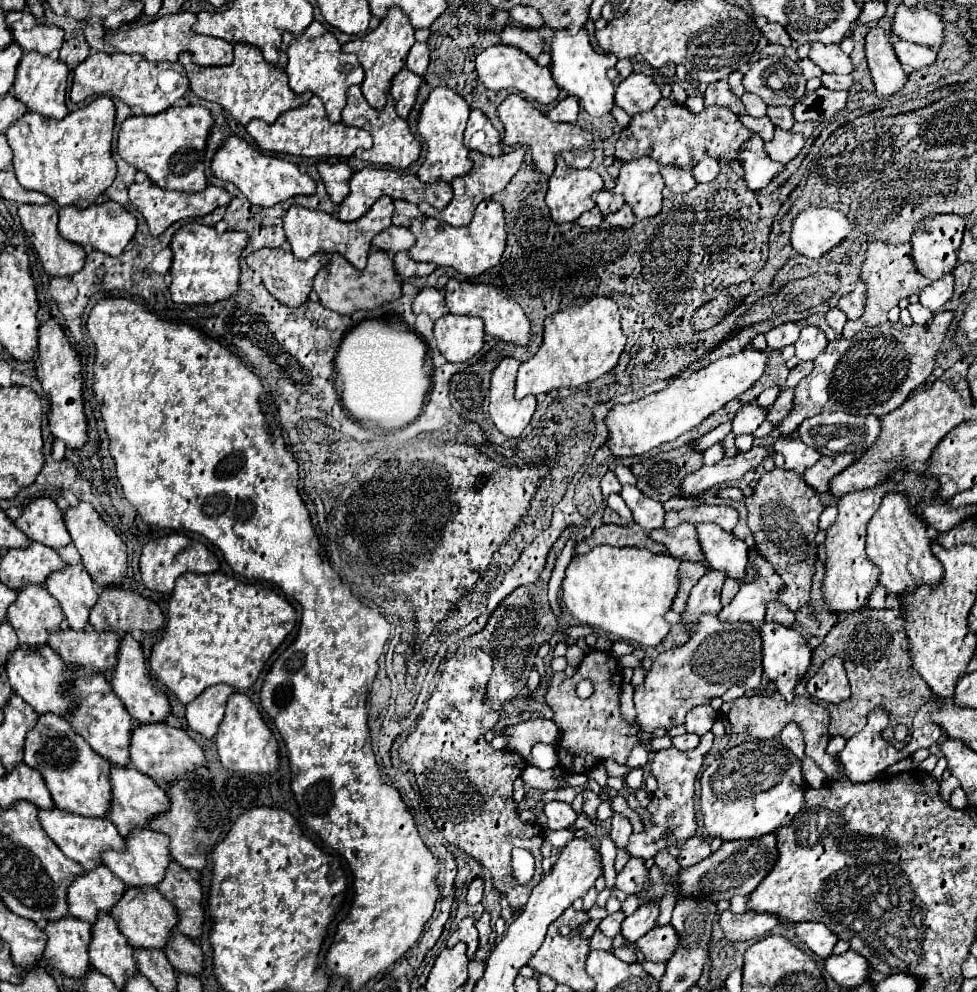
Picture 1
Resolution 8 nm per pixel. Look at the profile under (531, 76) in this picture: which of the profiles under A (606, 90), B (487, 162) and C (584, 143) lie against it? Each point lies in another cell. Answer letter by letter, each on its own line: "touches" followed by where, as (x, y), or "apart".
A: touches (553, 77)
B: apart
C: touches (524, 96)

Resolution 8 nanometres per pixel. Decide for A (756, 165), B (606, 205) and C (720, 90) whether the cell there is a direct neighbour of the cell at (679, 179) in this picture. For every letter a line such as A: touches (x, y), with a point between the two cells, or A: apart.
A: apart
B: apart
C: apart

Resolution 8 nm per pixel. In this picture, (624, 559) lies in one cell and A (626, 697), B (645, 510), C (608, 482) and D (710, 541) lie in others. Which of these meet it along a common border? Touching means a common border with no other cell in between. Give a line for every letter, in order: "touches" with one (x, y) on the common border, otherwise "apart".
A: apart
B: apart
C: apart
D: apart

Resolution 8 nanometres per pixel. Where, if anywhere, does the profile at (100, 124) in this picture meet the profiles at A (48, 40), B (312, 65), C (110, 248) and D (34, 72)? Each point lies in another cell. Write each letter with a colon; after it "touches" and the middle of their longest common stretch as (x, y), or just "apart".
A: apart
B: apart
C: touches (76, 206)
D: touches (48, 116)

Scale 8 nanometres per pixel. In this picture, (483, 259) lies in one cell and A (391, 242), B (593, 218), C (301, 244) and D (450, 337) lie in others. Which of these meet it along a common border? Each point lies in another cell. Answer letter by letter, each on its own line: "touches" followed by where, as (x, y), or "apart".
A: touches (413, 236)
B: apart
C: touches (416, 218)
D: apart

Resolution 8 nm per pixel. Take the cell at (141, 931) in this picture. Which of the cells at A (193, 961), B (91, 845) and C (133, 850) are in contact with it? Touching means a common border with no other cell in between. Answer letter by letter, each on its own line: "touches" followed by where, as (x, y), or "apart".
A: touches (168, 940)
B: apart
C: touches (142, 887)

